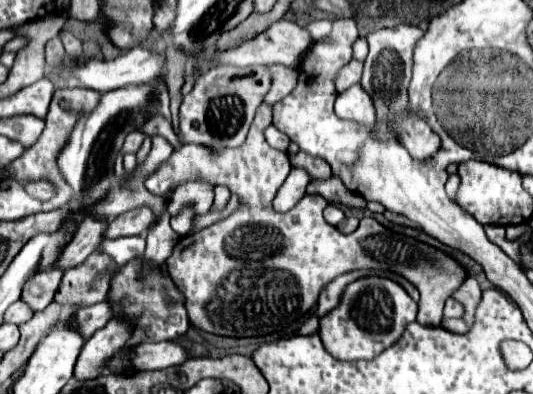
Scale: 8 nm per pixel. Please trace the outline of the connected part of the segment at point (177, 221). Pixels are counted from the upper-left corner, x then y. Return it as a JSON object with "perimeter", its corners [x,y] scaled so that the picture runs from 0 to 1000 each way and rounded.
{"perimeter":[[[349,520],[334,546],[326,546],[326,551],[319,556],[319,571],[323,571],[326,591],[334,591],[338,602],[353,596],[353,591],[364,581],[364,551],[368,551],[364,530],[360,530],[356,520]]]}

